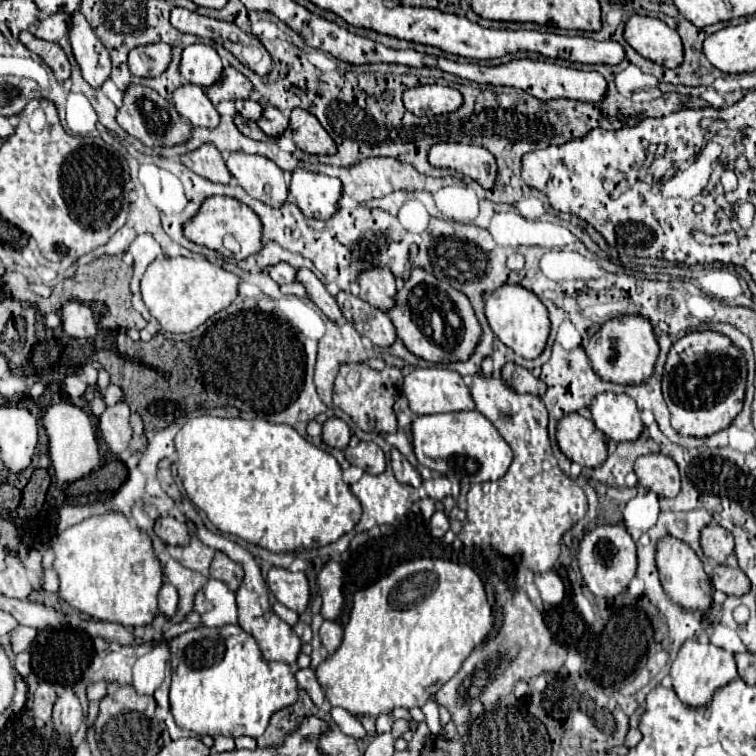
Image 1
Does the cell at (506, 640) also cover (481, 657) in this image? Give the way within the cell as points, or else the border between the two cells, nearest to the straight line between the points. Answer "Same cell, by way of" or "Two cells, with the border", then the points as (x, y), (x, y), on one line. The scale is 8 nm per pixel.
Same cell, by way of (493, 647)

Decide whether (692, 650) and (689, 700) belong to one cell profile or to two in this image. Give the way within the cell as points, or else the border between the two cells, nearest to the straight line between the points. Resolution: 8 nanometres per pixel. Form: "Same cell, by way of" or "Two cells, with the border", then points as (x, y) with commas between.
Same cell, by way of (690, 674)

